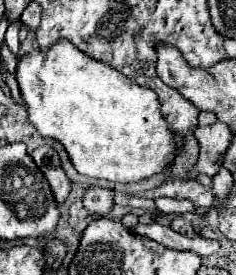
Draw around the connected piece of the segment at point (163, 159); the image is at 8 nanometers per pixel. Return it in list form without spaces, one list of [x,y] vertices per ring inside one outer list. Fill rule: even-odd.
[[[66,38],[50,48],[18,58],[16,80],[28,122],[42,136],[64,144],[74,168],[92,178],[138,182],[164,172],[176,154],[176,138],[168,130],[154,90],[124,78],[106,62],[82,54]]]

